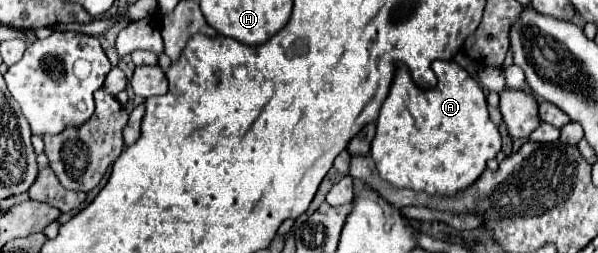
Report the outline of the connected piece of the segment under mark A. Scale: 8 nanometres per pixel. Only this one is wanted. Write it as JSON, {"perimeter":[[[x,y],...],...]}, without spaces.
{"perimeter":[[[434,61],[438,85],[434,89],[418,89],[408,75],[408,67],[398,63],[390,93],[380,109],[376,121],[376,135],[372,141],[372,157],[382,179],[396,187],[426,191],[430,195],[454,195],[472,185],[486,169],[486,161],[494,159],[502,147],[498,127],[490,121],[486,97],[476,79],[468,75],[454,61]]]}

